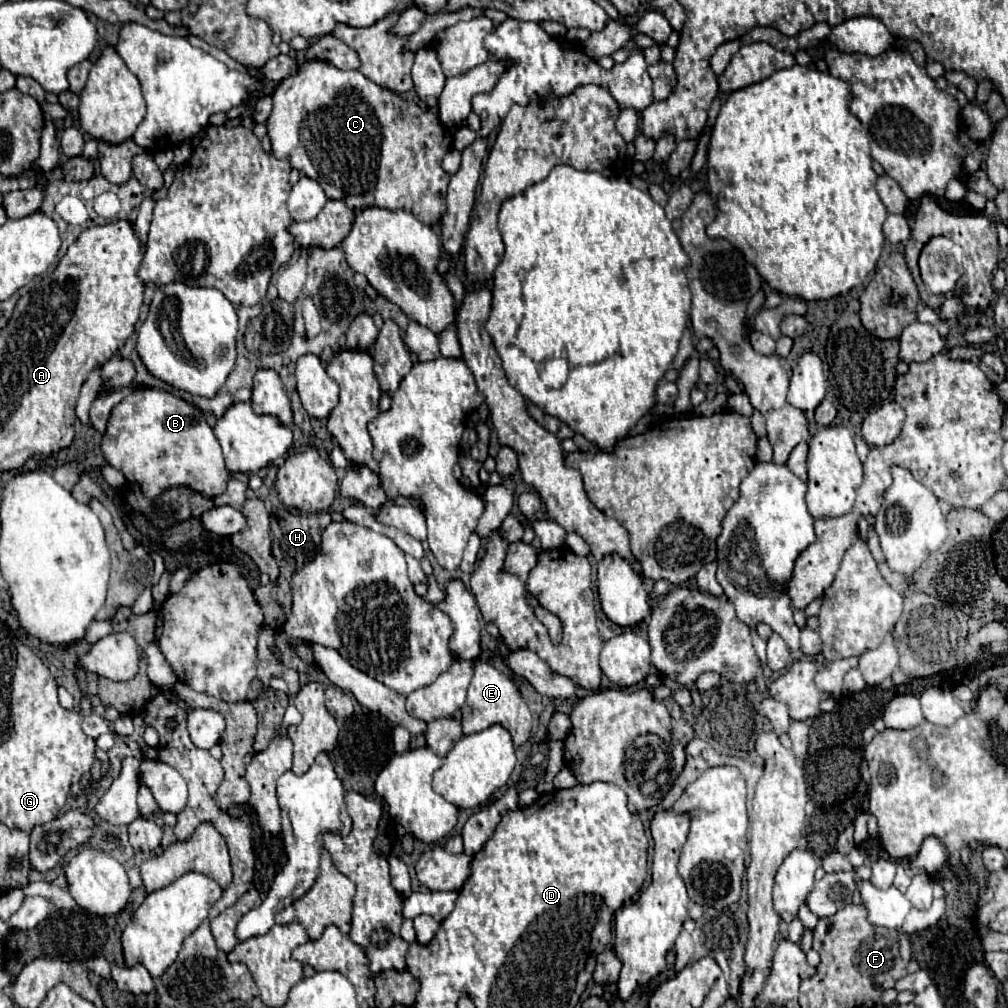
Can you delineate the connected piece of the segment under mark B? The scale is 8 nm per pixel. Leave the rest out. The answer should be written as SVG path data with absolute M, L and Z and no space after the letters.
M145 388L133 392L115 406L101 450L107 462L121 470L129 482L137 482L149 498L159 496L173 484L215 498L225 492L229 482L229 470L225 468L221 446L201 410L165 390Z

